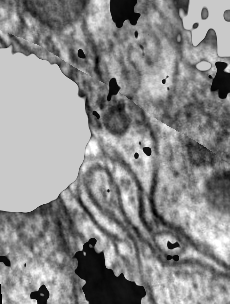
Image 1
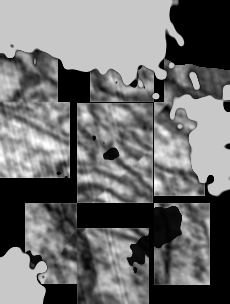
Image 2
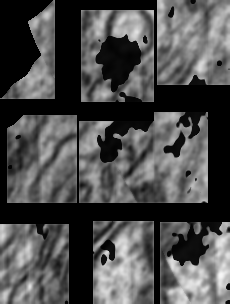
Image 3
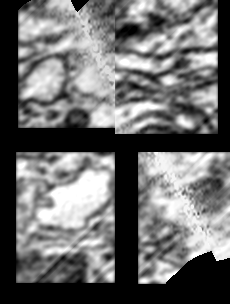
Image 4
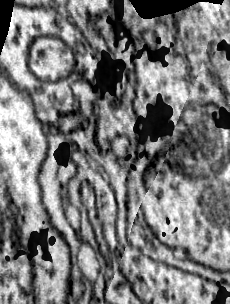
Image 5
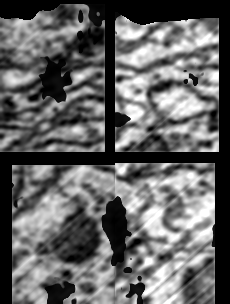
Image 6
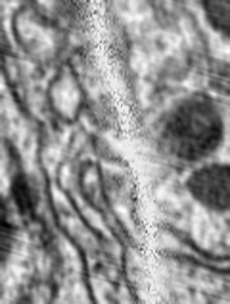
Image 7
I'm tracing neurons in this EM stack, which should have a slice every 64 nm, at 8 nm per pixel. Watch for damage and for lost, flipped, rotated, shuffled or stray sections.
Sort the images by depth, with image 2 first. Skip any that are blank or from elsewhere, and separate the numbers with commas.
2, 5, 3, 7, 6, 1, 4

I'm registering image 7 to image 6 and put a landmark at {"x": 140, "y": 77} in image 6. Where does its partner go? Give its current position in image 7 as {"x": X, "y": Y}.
{"x": 45, "y": 140}

